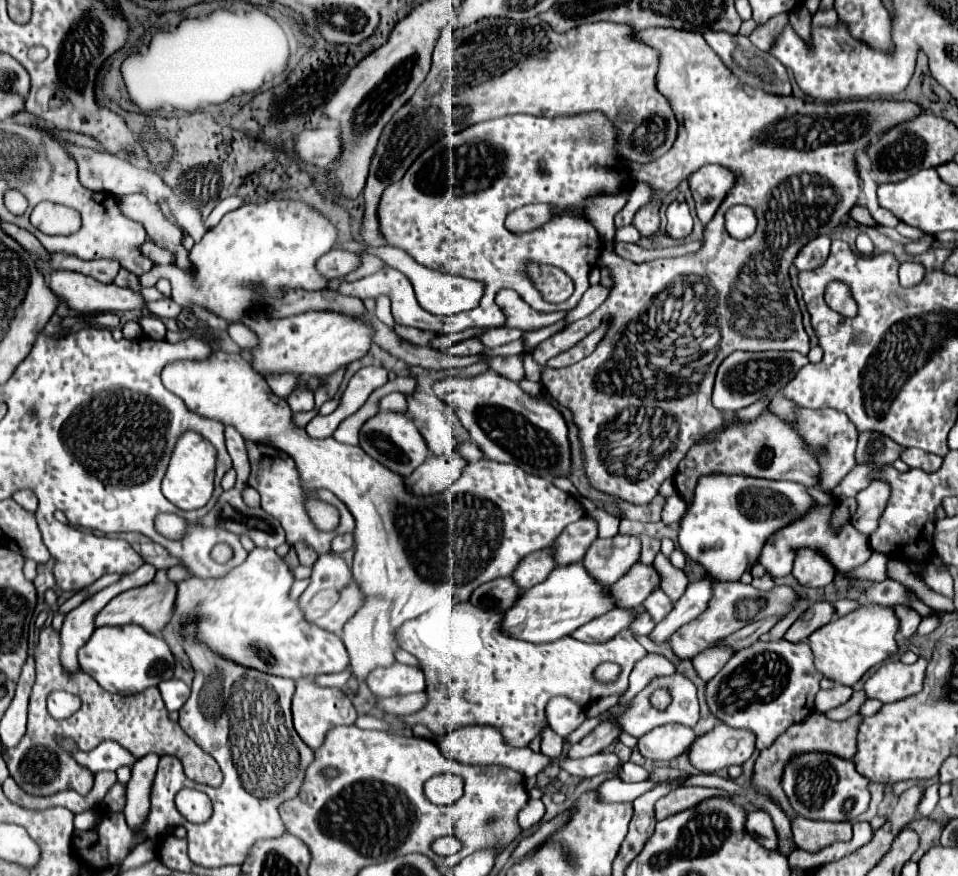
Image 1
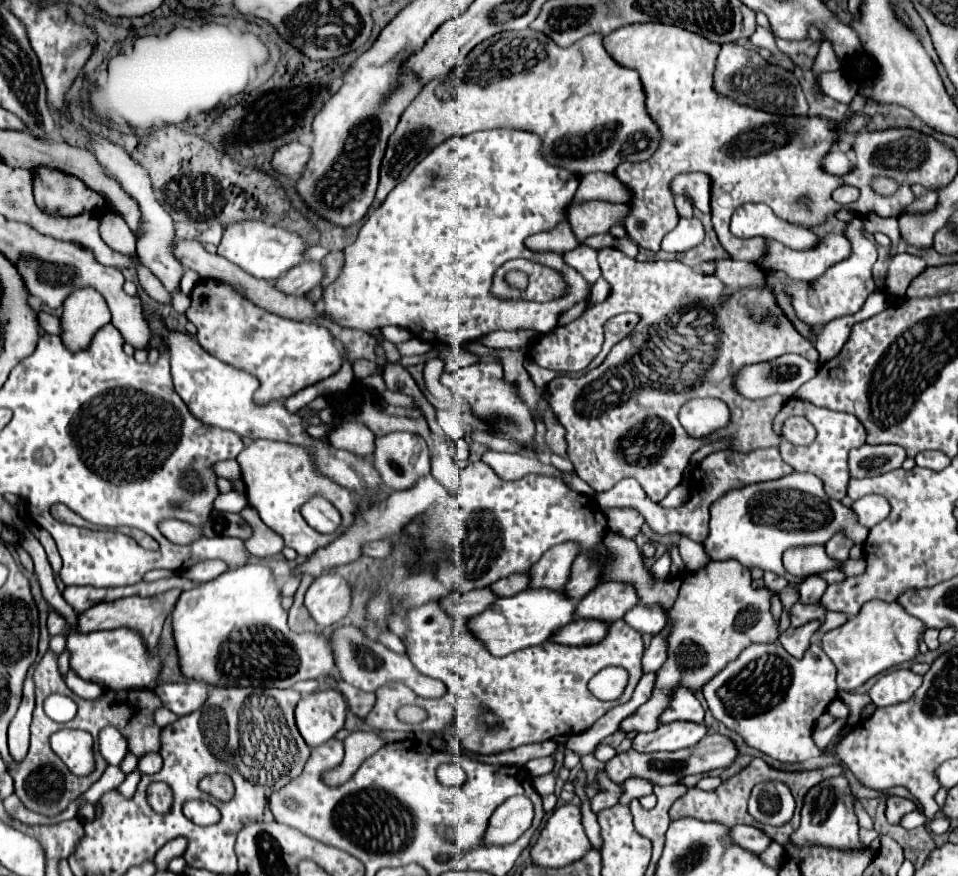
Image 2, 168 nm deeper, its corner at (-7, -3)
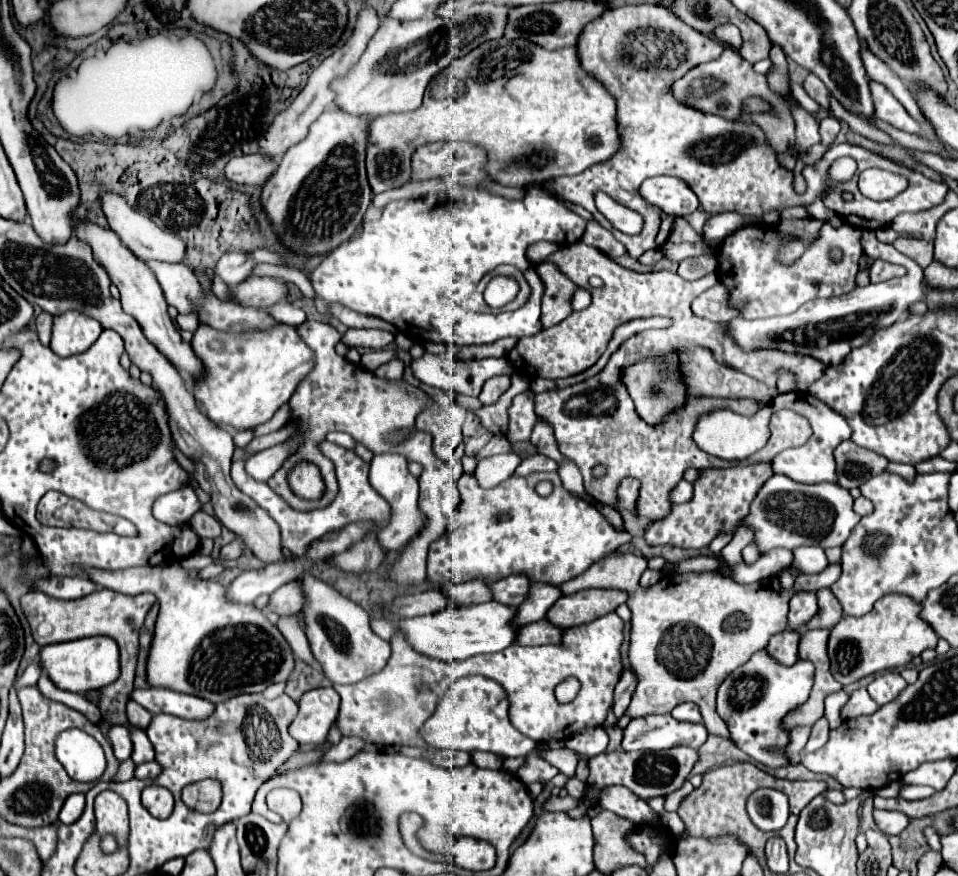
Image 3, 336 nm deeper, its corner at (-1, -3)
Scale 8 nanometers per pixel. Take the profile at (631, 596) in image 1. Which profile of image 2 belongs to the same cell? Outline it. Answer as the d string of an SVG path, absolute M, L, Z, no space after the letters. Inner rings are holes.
M604 582L578 602L578 618L616 622L638 604L638 598L636 588L628 582Z

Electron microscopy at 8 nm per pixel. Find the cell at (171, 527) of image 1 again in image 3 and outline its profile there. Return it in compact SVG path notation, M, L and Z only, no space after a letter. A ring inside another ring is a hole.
M198 510L192 518L190 518L190 528L200 536L200 538L216 538L220 536L220 522L216 522L214 516Z

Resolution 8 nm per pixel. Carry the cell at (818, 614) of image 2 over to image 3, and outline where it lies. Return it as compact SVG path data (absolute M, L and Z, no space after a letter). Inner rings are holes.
M822 588L822 594L818 596L818 614L812 618L808 628L834 628L842 620L842 606L838 598L832 594L830 588Z

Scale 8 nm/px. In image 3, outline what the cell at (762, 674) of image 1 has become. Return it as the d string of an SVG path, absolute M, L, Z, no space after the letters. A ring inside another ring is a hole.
M764 650L758 652L756 656L752 656L744 666L736 668L722 682L722 686L718 690L718 714L728 724L728 730L732 734L734 744L740 750L744 750L746 754L750 754L760 764L774 766L774 768L788 766L788 758L784 758L784 742L788 742L788 732L782 728L782 718L788 710L794 710L796 706L800 706L802 702L808 700L808 694L812 690L812 682L814 682L812 662L798 660L794 666L780 666L778 662L768 658L768 654Z

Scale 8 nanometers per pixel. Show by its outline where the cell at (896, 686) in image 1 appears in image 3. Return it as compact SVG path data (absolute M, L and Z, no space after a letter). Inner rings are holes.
M886 672L868 684L868 694L876 704L882 706L892 698L896 698L896 694L900 694L904 686L906 686L906 680L898 672Z

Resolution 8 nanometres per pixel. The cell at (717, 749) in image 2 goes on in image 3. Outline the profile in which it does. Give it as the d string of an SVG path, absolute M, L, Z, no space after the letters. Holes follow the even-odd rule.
M682 746L672 748L672 750L660 750L660 752L602 752L596 758L588 760L590 776L586 780L586 786L588 786L586 796L594 804L598 804L600 792L606 786L614 786L614 784L626 786L642 800L650 800L654 796L664 796L664 794L678 790L684 784L692 766L696 764L696 760L698 760L698 752L682 748Z

